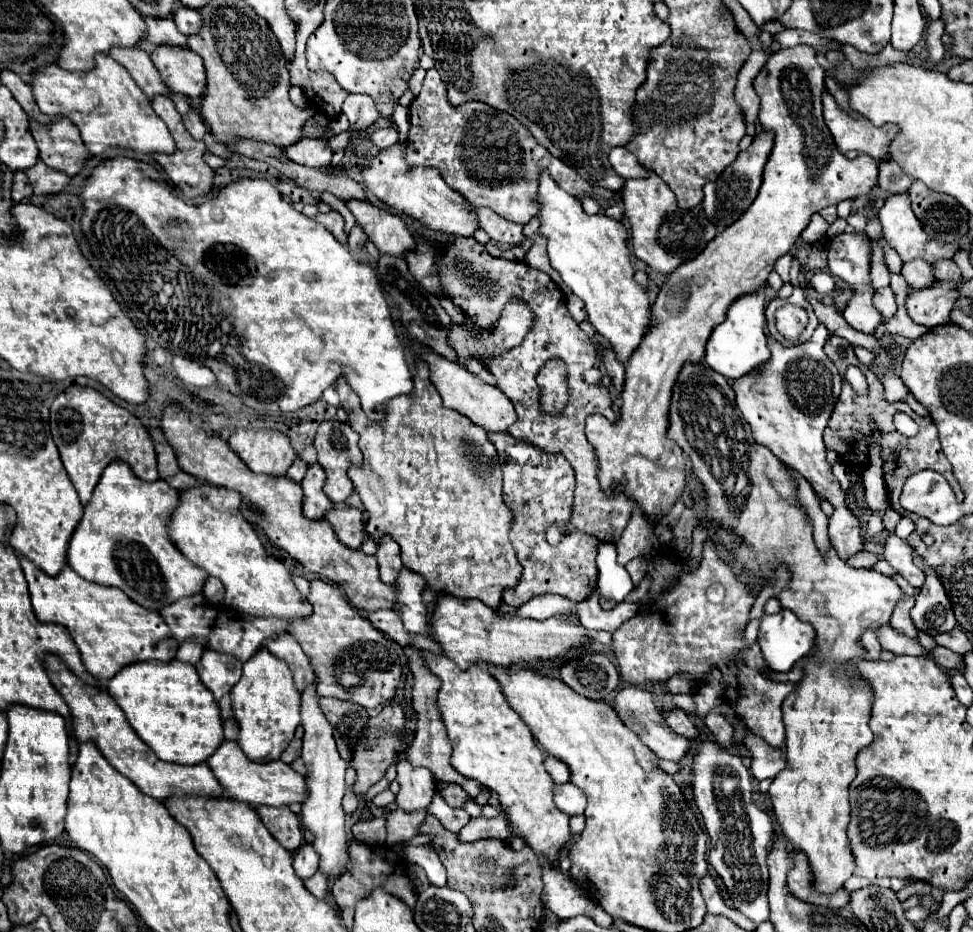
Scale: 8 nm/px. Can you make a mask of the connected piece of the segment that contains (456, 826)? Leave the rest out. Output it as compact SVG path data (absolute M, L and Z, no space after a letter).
M438 791L432 797L428 813L434 815L444 825L444 829L448 829L448 831L460 831L470 821L470 815L464 809L448 807L448 803L444 803L444 797Z

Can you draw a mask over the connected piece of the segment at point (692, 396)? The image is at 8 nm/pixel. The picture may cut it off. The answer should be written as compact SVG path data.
M684 363L678 373L678 379L672 389L672 401L668 409L668 439L678 443L682 451L690 457L696 477L704 485L708 499L708 525L714 533L718 545L728 545L728 563L738 563L750 573L760 575L764 581L760 587L770 585L774 571L780 565L786 565L790 571L790 583L776 595L784 609L790 609L798 615L800 621L806 621L814 627L816 639L814 649L806 657L804 677L798 681L794 693L790 693L782 703L782 721L786 727L786 767L780 771L772 785L770 797L782 833L788 837L790 847L800 849L808 855L808 861L814 871L814 887L820 893L838 891L846 879L852 875L854 855L850 841L846 837L846 827L850 821L848 805L848 787L856 777L854 759L858 751L872 743L872 731L868 727L872 711L872 687L860 677L856 661L864 659L866 649L860 643L860 637L866 629L878 629L890 621L892 609L904 593L894 579L874 571L874 569L854 569L842 561L834 547L822 553L812 539L812 523L800 501L796 497L796 483L784 463L780 463L766 447L760 447L752 439L752 431L744 417L740 415L734 403L734 391L722 375L716 375L712 369L704 369L698 363Z

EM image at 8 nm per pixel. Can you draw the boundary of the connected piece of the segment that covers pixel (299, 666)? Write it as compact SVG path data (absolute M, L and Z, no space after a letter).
M290 633L266 639L262 643L262 649L268 649L272 655L276 655L278 659L282 659L290 665L290 671L294 673L294 683L296 683L298 691L302 691L308 683L312 683L316 679L306 653L302 651L298 641Z

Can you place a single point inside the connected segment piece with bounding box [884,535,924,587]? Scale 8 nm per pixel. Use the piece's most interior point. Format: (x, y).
(897, 552)

